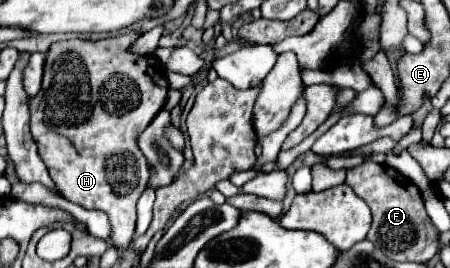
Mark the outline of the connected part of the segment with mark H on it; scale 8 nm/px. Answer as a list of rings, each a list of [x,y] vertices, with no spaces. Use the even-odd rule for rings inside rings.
[[[127,32],[107,40],[61,40],[49,46],[43,68],[43,84],[37,96],[29,96],[31,134],[37,142],[37,152],[45,162],[49,176],[57,192],[87,210],[101,210],[111,222],[111,244],[117,250],[125,250],[135,232],[135,204],[141,192],[147,188],[147,166],[143,152],[139,152],[137,136],[163,108],[169,82],[161,62],[155,56],[139,56],[129,52],[129,46],[139,38],[139,32]],[[107,110],[129,110],[125,114],[113,114]]]

